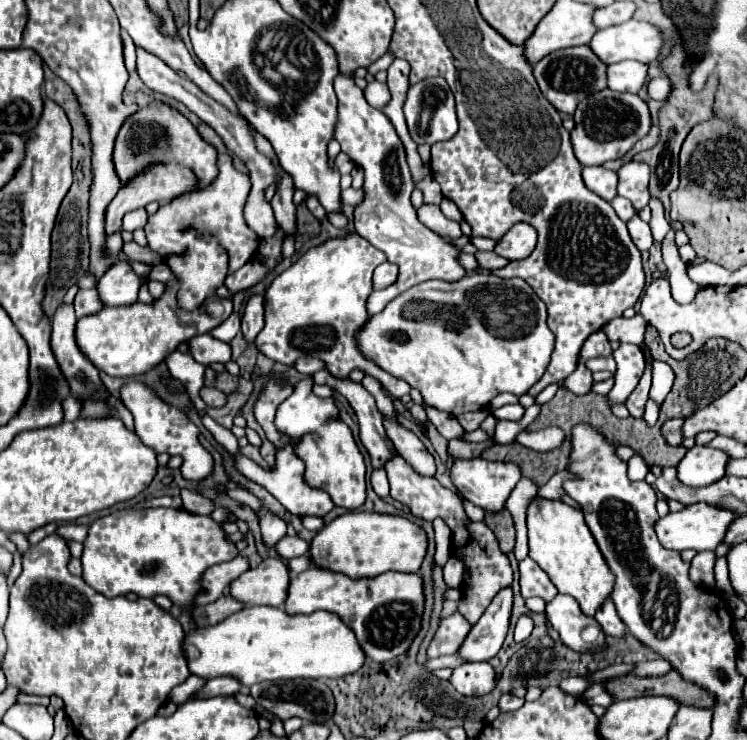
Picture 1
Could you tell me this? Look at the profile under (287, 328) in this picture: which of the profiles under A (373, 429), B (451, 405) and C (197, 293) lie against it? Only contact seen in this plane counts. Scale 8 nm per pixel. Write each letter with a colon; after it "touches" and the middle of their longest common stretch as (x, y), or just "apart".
A: touches (335, 375)
B: touches (374, 359)
C: apart

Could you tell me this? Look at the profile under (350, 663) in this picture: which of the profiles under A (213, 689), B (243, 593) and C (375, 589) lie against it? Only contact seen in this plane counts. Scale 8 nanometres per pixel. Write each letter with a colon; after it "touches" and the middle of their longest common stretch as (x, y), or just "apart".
A: touches (227, 675)
B: touches (265, 605)
C: touches (341, 620)

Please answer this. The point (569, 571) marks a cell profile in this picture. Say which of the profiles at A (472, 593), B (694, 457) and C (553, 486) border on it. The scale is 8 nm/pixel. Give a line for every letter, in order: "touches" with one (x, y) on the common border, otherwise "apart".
A: apart
B: apart
C: touches (548, 498)

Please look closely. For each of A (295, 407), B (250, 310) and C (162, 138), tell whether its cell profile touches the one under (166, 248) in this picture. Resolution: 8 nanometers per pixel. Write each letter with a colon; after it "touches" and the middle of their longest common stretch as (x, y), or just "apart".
A: apart
B: apart
C: touches (215, 177)

